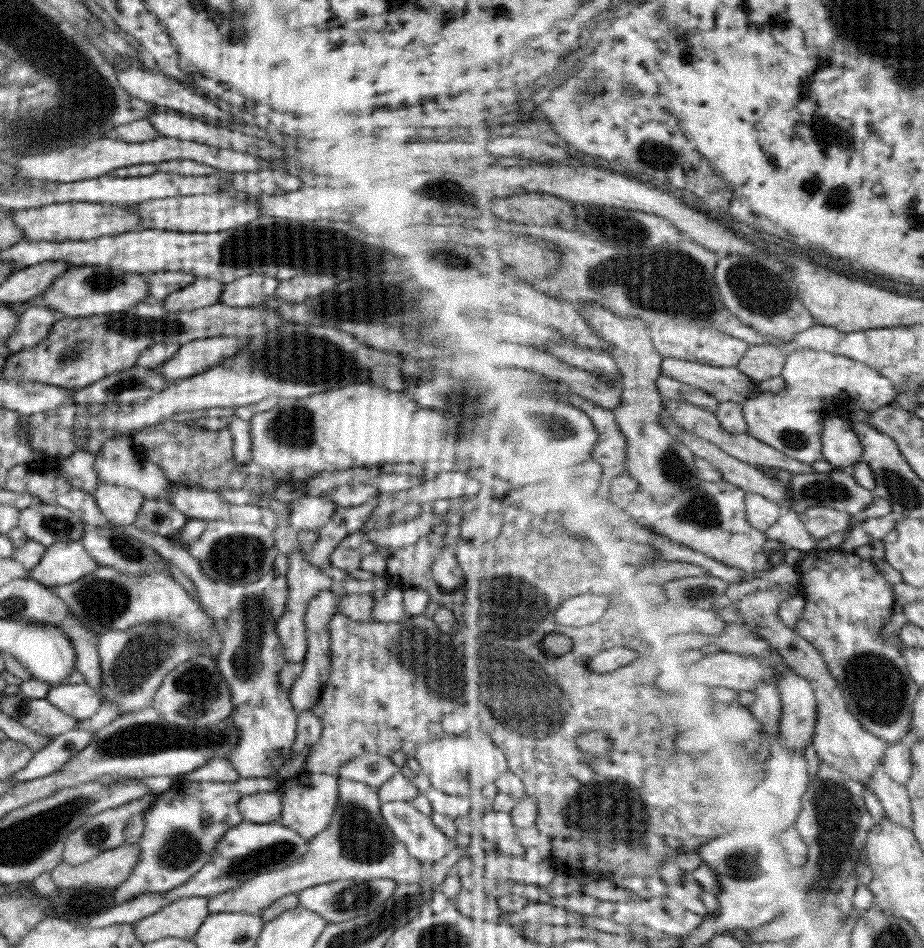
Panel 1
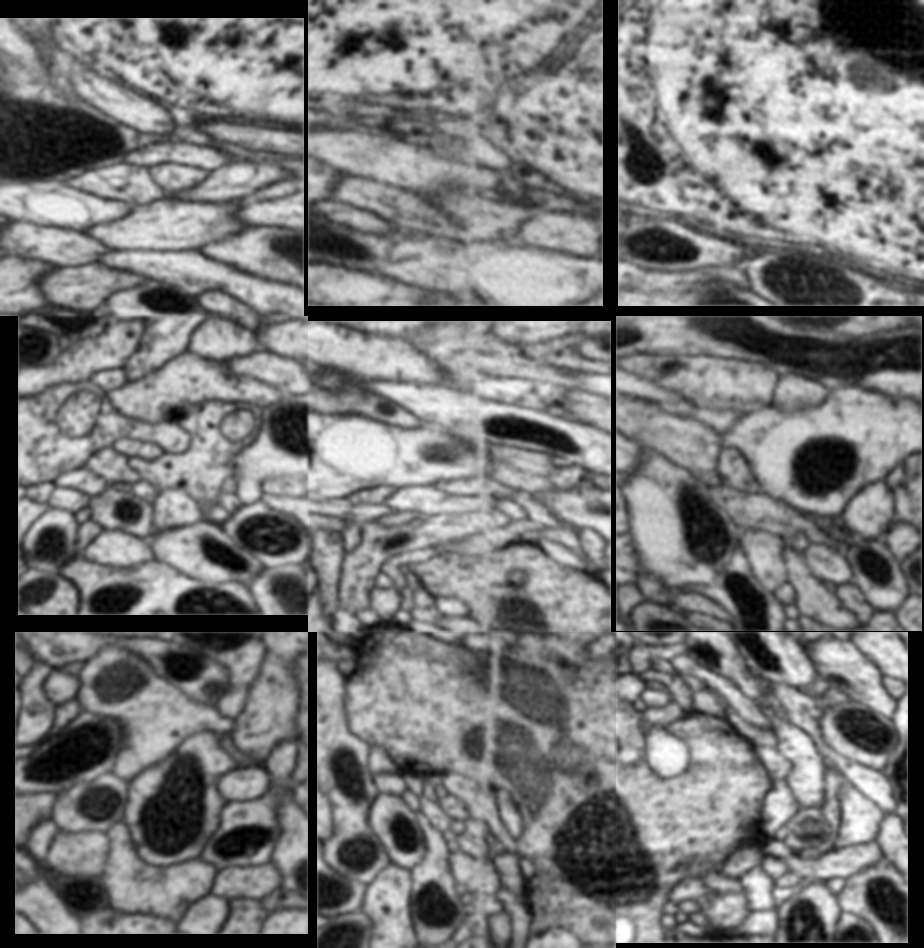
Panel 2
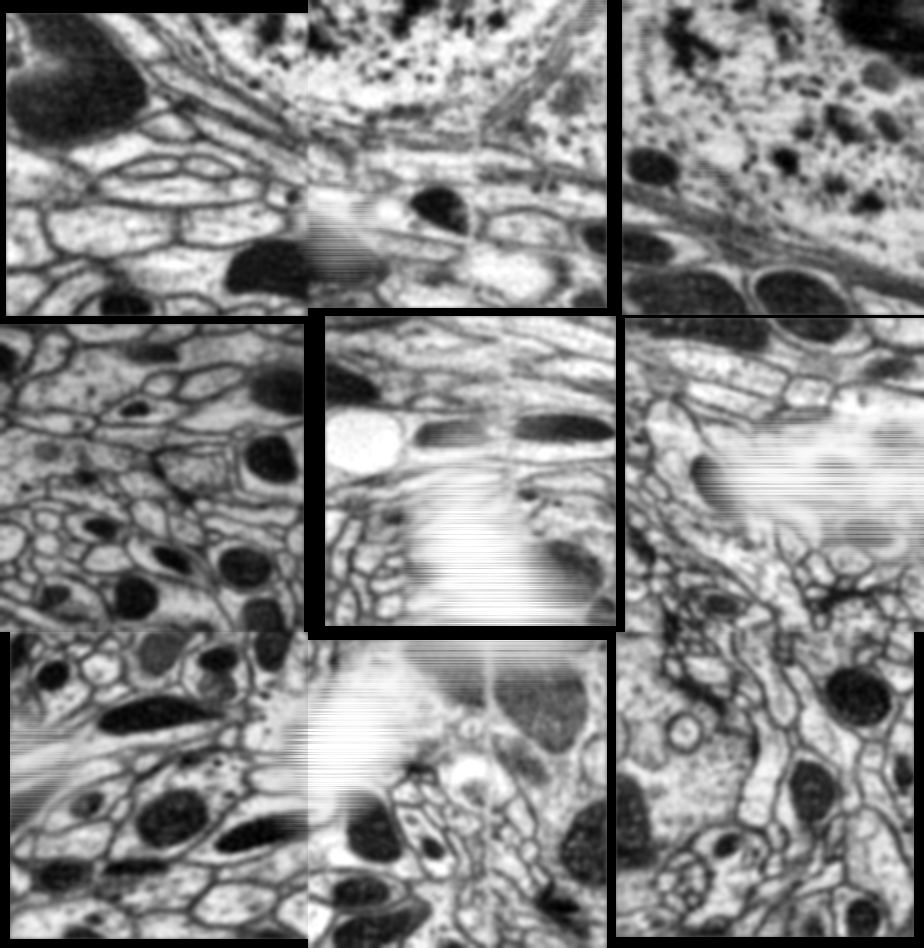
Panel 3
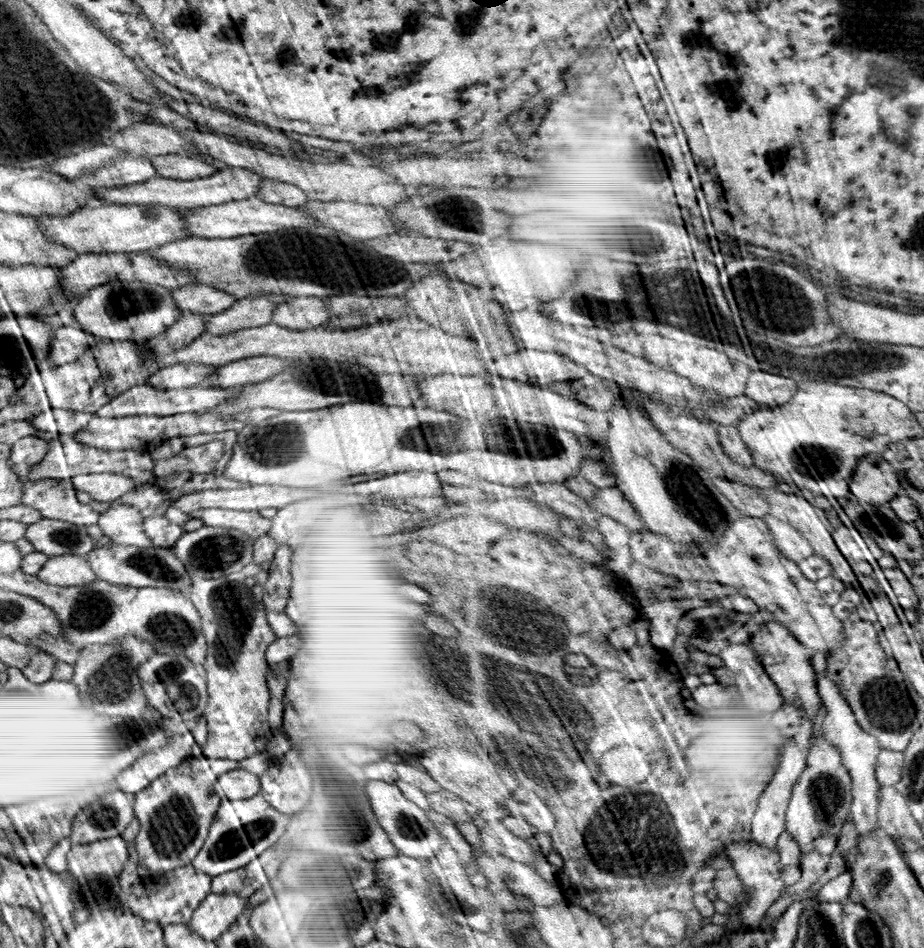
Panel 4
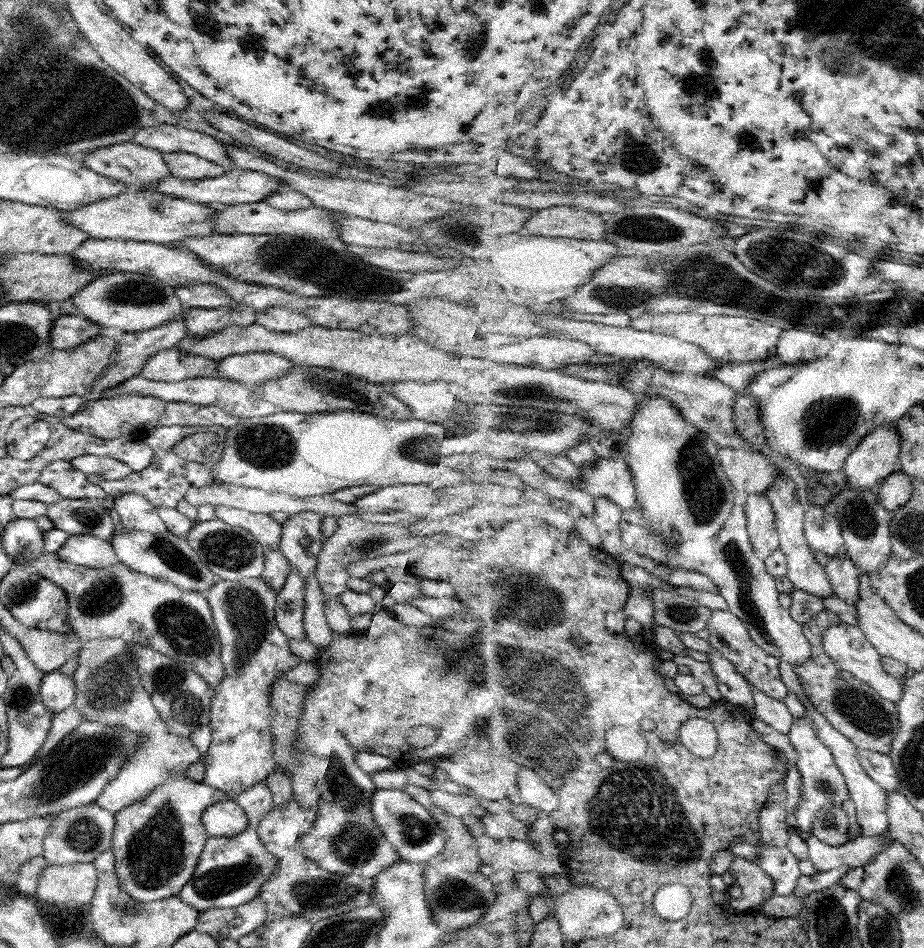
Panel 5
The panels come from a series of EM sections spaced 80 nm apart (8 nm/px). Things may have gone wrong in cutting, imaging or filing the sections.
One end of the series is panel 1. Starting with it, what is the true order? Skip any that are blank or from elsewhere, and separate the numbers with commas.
1, 3, 4, 5, 2

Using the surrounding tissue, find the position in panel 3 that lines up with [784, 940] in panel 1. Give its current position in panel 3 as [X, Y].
[752, 913]

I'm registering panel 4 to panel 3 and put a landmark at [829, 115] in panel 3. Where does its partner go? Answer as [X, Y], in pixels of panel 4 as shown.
[830, 118]

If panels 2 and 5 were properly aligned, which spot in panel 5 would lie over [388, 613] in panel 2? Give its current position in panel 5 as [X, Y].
[362, 621]

